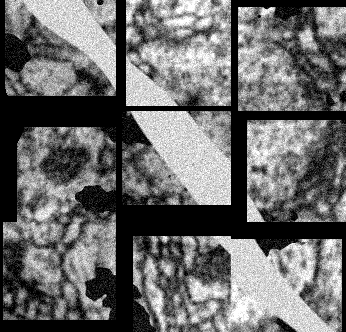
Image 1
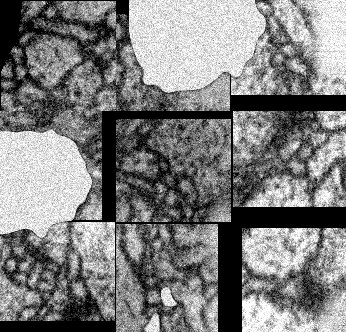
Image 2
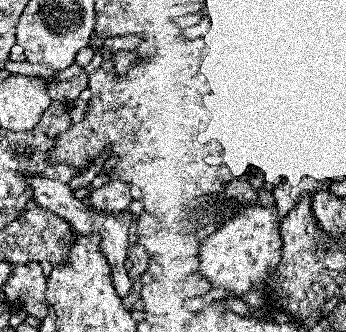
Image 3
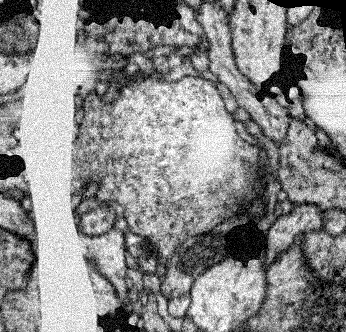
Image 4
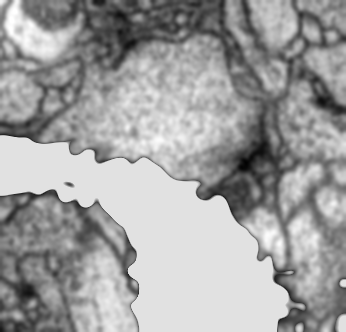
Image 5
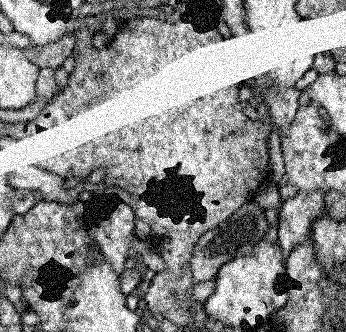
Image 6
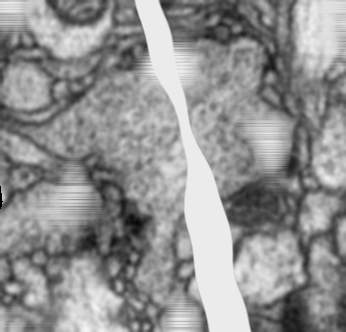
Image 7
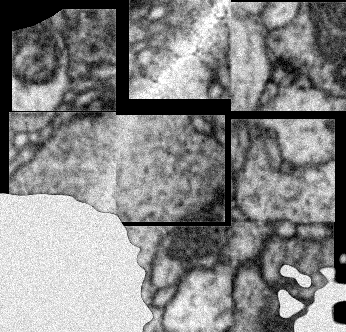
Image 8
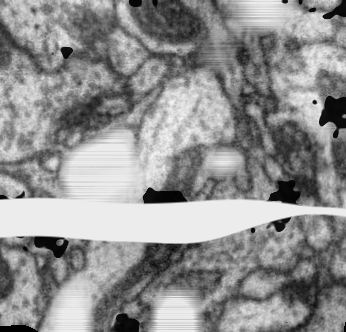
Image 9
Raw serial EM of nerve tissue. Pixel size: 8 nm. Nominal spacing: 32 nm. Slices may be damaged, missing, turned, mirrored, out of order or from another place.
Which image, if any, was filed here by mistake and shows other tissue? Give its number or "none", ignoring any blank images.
9

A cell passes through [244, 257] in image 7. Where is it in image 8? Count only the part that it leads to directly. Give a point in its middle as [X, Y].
[209, 303]

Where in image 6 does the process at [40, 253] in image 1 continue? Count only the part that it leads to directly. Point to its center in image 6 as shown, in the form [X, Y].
[52, 310]

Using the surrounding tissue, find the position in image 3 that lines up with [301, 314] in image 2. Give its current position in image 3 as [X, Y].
[265, 320]

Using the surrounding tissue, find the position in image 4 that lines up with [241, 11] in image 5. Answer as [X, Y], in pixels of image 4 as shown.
[227, 56]

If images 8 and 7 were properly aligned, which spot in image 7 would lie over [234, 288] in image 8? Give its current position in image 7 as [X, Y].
[307, 262]

